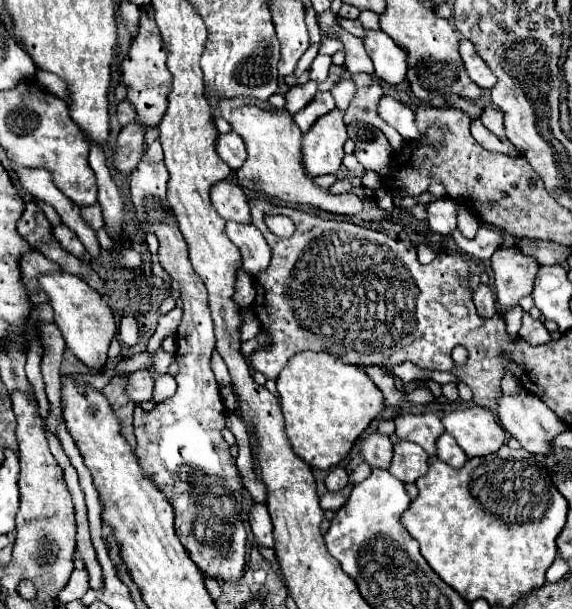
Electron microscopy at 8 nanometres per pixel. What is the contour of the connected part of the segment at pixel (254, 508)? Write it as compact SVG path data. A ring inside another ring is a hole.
M253 503L249 509L249 525L251 531L255 535L255 539L265 545L265 547L273 547L273 523L267 511L267 505L263 503Z

